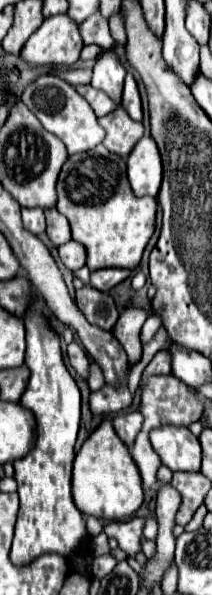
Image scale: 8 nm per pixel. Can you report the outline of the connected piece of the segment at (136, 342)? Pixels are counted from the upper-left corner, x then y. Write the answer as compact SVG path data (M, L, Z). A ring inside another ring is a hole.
M126 309L118 323L116 329L112 331L114 337L122 343L124 351L128 353L128 361L136 363L142 357L142 343L140 343L140 329L148 317L146 309Z

